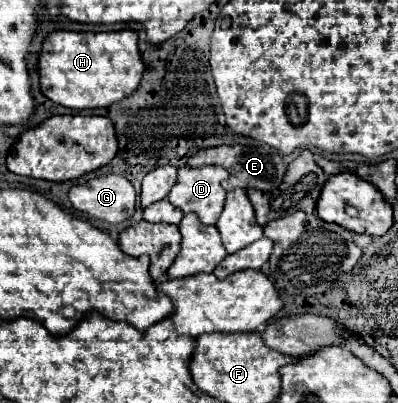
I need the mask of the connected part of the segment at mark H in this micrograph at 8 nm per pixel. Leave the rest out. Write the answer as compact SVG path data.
M132 29L110 33L54 31L40 55L42 93L70 109L110 107L138 89L144 71L146 65L138 47L138 33Z

